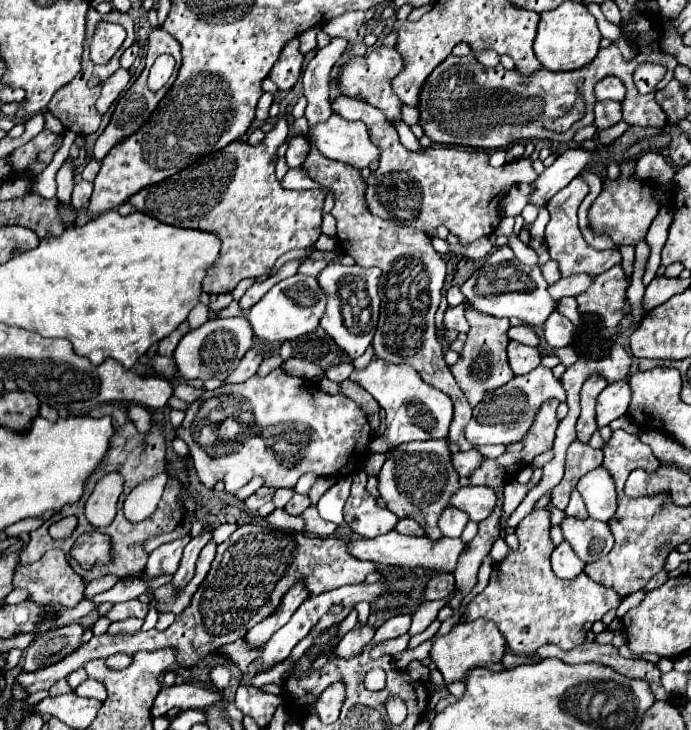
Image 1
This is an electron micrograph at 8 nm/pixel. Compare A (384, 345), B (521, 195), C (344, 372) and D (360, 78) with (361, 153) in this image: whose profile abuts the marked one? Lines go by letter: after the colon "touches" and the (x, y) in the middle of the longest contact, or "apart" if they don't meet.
A: touches (334, 159)
B: apart
C: apart
D: apart

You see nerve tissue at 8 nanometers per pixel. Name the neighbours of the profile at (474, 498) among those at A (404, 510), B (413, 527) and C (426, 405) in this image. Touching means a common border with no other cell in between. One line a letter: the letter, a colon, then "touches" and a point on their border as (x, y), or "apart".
A: touches (452, 495)
B: apart
C: apart

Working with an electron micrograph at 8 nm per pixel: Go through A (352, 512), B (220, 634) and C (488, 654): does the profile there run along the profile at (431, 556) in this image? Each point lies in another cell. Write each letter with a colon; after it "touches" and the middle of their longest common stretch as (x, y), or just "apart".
A: touches (374, 536)
B: touches (357, 557)
C: apart

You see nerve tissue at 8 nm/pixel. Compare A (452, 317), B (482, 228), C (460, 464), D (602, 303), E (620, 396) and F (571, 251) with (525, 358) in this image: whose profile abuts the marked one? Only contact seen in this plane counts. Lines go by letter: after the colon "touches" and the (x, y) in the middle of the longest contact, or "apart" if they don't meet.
A: apart
B: apart
C: apart
D: apart
E: apart
F: apart

